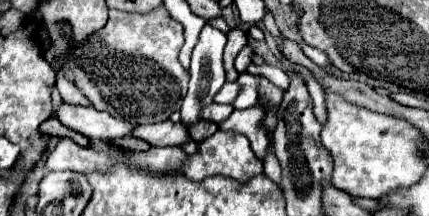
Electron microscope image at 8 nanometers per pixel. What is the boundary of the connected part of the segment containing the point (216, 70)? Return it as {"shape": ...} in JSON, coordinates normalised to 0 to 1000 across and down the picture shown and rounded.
{"shape":[[[480,111],[466,148],[466,185],[448,241],[448,296],[443,296],[443,407],[438,407],[438,435],[429,444],[429,472],[424,472],[424,574],[434,583],[448,583],[457,565],[471,556],[471,500],[490,491],[490,472],[499,472],[499,444],[503,426],[517,407],[517,389],[527,380],[527,352],[522,352],[522,315],[517,315],[517,241],[522,241],[522,204],[527,204],[527,157],[513,148],[508,130]]]}

